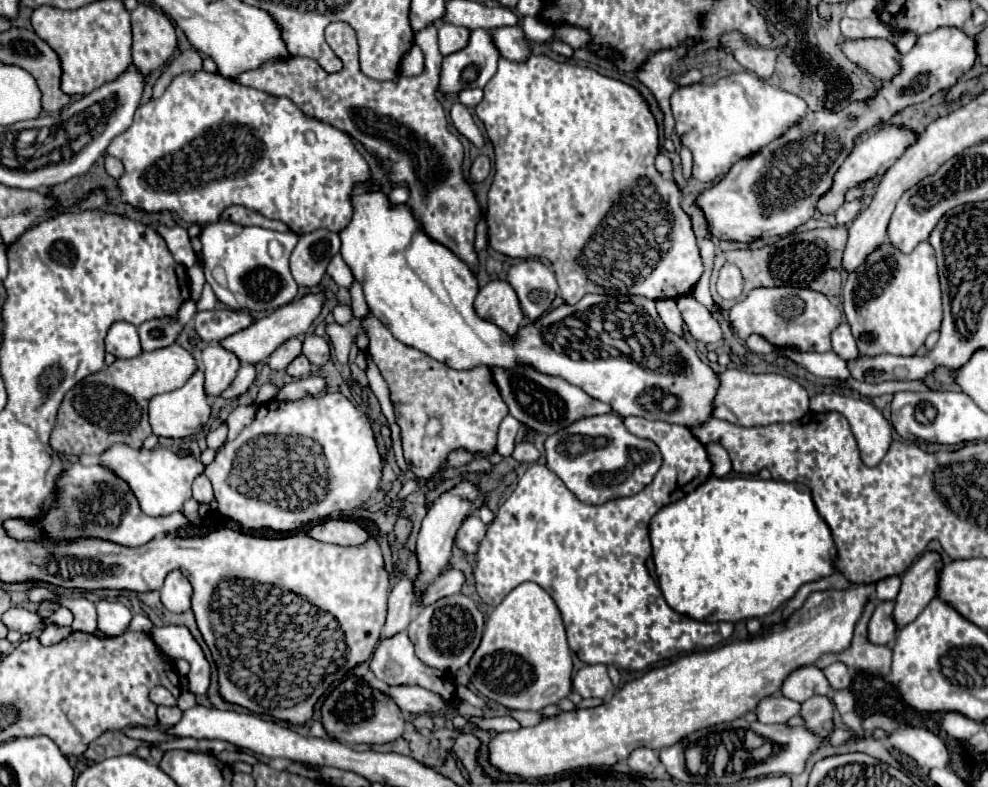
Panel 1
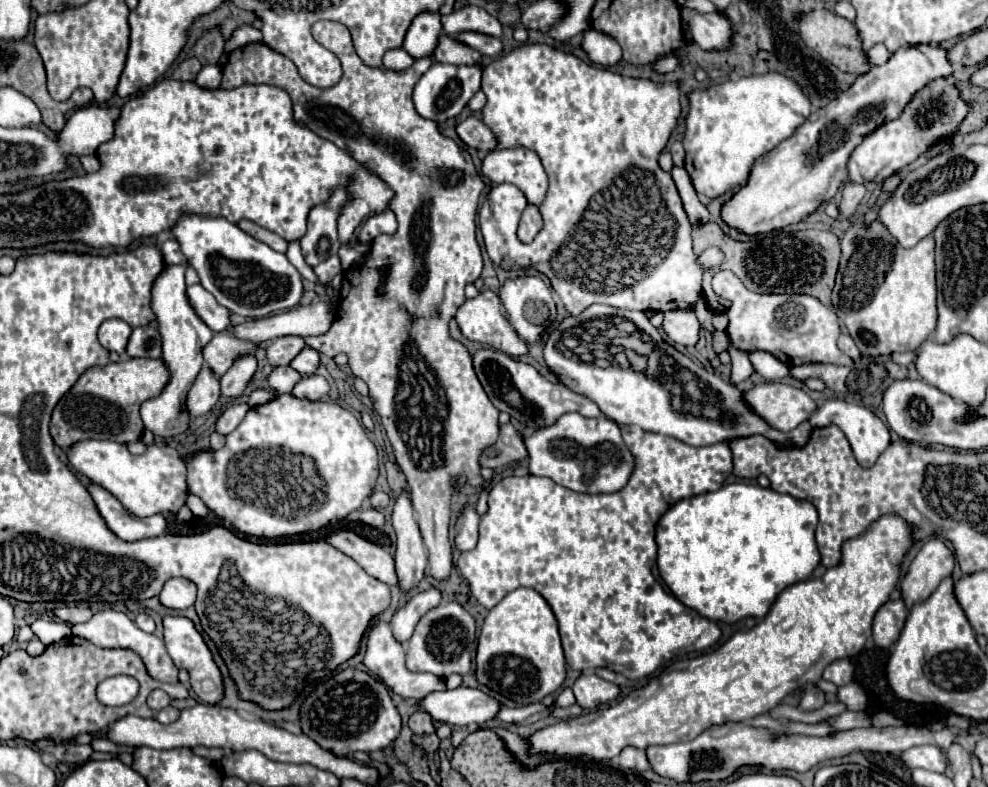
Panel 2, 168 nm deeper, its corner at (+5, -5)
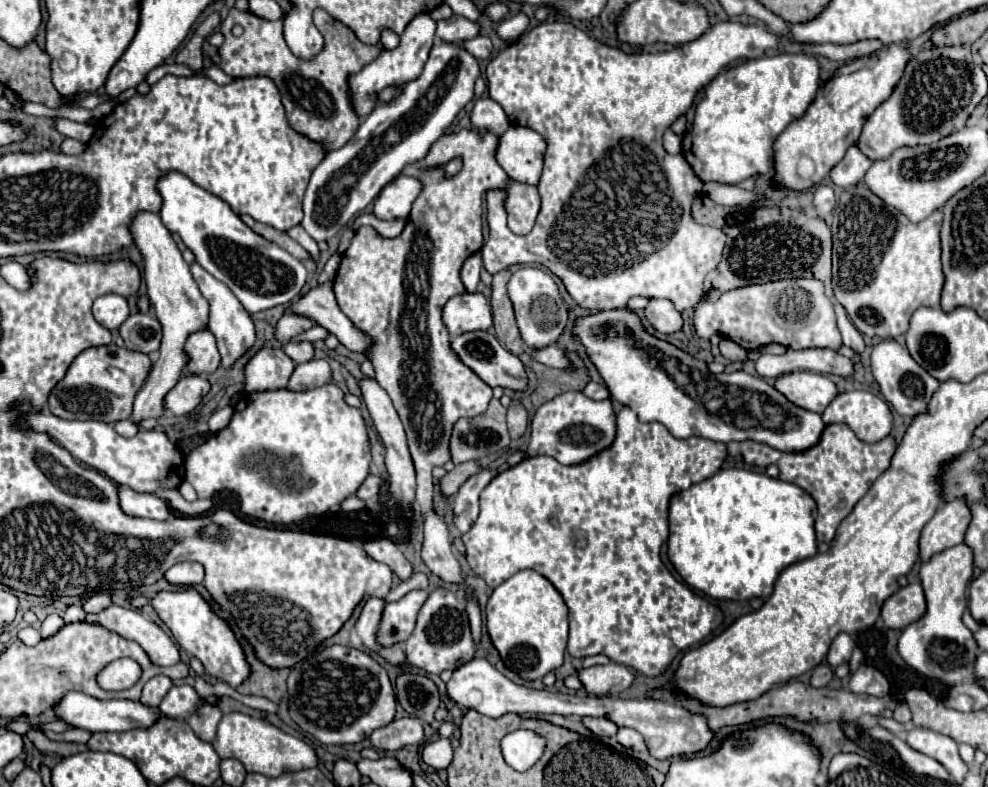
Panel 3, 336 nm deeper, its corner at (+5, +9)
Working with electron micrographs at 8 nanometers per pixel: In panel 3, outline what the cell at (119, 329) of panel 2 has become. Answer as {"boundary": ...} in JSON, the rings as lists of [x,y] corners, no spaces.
{"boundary":[[[105,294],[95,300],[93,304],[93,316],[95,320],[105,326],[107,330],[117,330],[129,316],[129,306],[123,296],[117,294]]]}

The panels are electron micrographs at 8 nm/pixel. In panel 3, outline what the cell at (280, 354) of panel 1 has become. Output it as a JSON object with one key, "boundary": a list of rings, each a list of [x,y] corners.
{"boundary":[[[285,314],[277,326],[275,326],[275,338],[279,342],[289,342],[291,338],[299,336],[301,332],[309,330],[313,326],[313,320],[305,318],[305,316],[297,316],[297,314]]]}

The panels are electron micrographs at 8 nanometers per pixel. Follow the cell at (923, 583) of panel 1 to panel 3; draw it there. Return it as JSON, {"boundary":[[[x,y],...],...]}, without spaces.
{"boundary":[[[963,500],[947,502],[941,510],[937,510],[937,514],[925,524],[919,538],[921,562],[929,562],[931,556],[961,544],[969,520],[971,514]]]}

